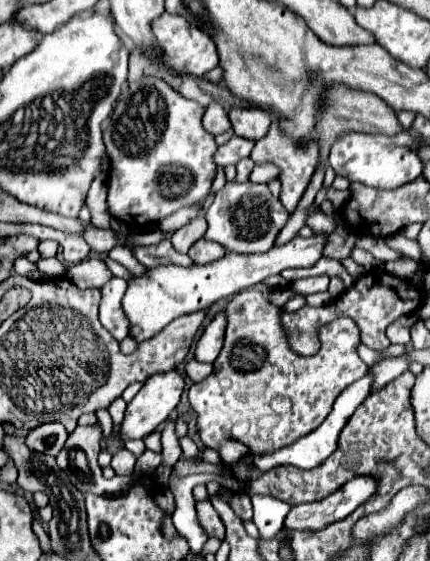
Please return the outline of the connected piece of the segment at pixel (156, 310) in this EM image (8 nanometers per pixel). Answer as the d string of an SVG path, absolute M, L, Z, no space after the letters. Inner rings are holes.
M314 233L312 237L304 239L296 235L282 247L272 247L266 255L240 255L240 253L226 253L218 263L208 265L194 265L194 267L178 267L178 265L162 265L150 269L146 275L136 277L128 283L126 295L122 299L122 309L130 321L130 337L146 341L158 331L162 331L170 321L180 315L188 315L194 311L208 309L214 301L232 297L242 289L258 285L262 279L270 275L278 275L290 267L312 267L324 251L328 241L328 233Z

